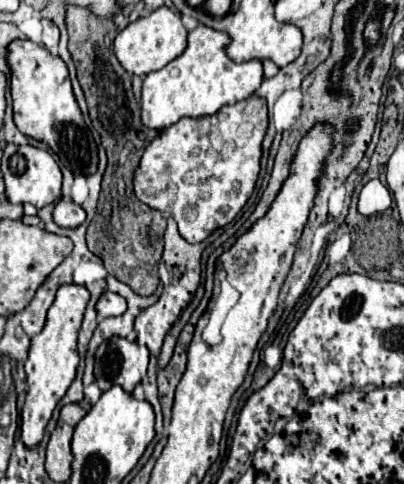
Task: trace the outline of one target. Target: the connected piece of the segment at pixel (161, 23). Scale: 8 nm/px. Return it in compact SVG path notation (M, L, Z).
M162 6L162 8L154 10L152 14L128 24L114 40L114 54L126 72L146 76L154 70L164 68L174 58L178 58L186 48L186 36L188 36L188 32L186 32L180 16L174 14L170 8Z

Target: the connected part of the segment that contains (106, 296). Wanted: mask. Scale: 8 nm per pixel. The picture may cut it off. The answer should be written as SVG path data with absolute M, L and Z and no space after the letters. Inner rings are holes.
M104 292L102 298L100 298L98 304L96 304L96 312L98 312L98 316L102 316L102 318L120 316L120 314L124 314L124 310L126 310L124 298L120 298L118 294L112 294L112 292Z

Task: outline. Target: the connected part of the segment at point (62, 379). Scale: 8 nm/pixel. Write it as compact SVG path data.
M78 284L60 286L54 298L54 304L48 310L48 318L42 332L32 338L32 346L26 360L28 392L26 392L24 420L22 420L22 442L28 448L34 448L42 440L44 428L56 404L60 402L60 398L66 394L68 386L76 378L76 368L80 361L79 354L76 352L76 340L78 340L78 330L80 330L88 300L90 300L90 292L84 286L78 286Z

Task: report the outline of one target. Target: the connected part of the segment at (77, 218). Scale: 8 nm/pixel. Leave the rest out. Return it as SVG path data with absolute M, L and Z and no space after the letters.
M60 198L54 208L54 222L60 228L78 228L86 220L86 212L68 198Z

